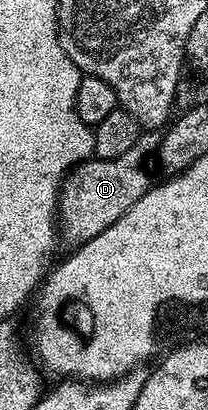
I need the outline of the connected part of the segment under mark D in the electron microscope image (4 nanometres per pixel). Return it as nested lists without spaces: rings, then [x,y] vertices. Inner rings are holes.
[[[155,131],[140,132],[137,143],[117,159],[101,161],[88,159],[82,165],[76,165],[59,190],[57,210],[57,229],[68,241],[68,246],[78,247],[83,242],[101,235],[105,227],[113,227],[141,195],[145,195],[153,184],[153,178],[147,174],[147,156],[154,154],[159,147],[160,134]]]

